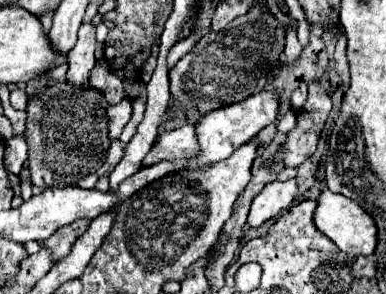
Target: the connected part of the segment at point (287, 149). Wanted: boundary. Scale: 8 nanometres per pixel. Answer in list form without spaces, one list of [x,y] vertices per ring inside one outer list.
[[[316,83],[312,85],[308,85],[308,99],[304,107],[296,113],[296,127],[286,135],[282,145],[282,159],[286,167],[300,167],[316,151],[316,143],[332,109],[328,93],[324,93]]]

